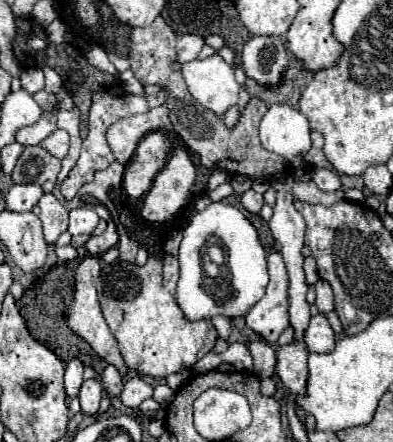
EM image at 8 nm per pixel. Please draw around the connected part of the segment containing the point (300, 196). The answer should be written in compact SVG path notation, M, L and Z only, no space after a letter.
M313 180L307 182L297 182L293 188L293 194L297 200L309 202L309 204L323 204L323 206L331 206L335 202L339 202L343 198L343 190L335 190L335 192L323 192L321 188L317 188L317 184Z

